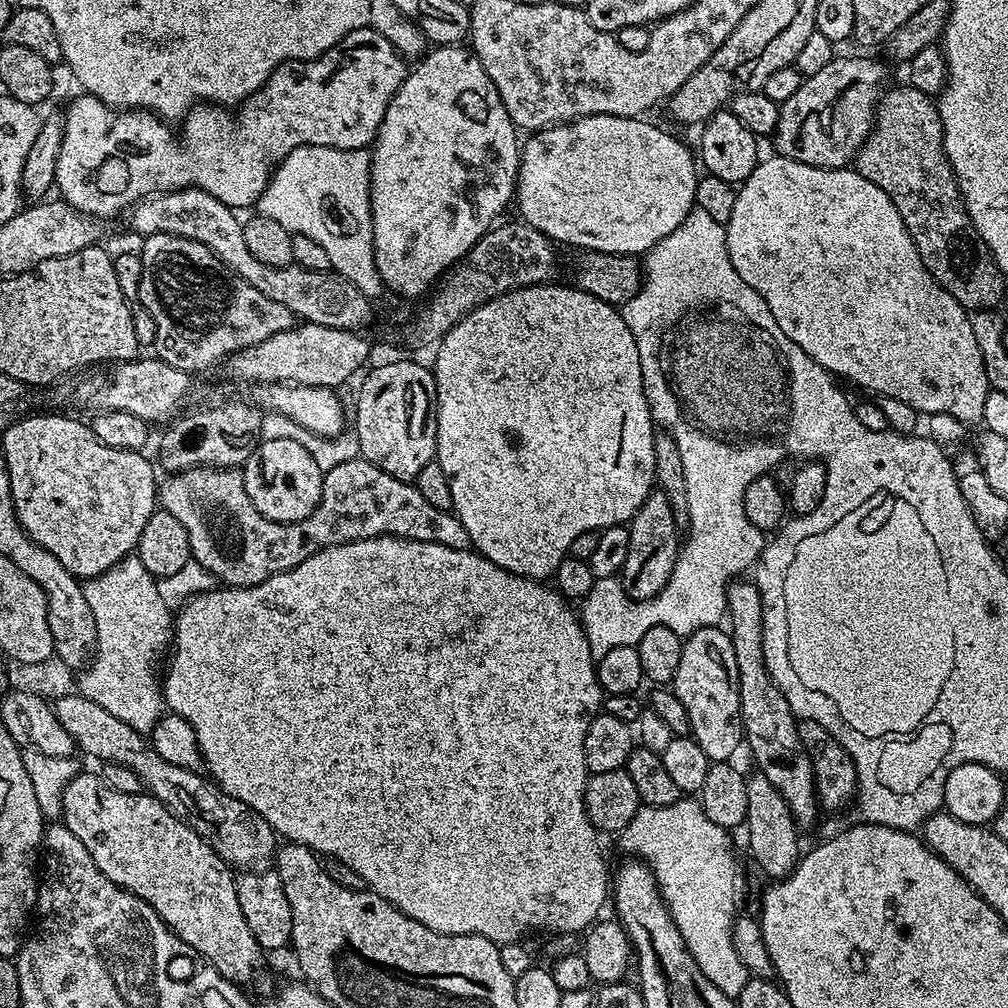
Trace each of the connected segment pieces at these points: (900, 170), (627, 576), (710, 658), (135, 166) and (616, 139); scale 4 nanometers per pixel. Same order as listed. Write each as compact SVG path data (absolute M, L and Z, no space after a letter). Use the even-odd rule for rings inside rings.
M911 86L904 88L889 87L881 95L874 109L872 131L864 140L860 152L855 158L854 167L862 174L862 178L870 178L898 206L898 214L902 214L902 222L906 222L906 230L910 230L910 238L932 277L950 294L965 310L982 308L999 309L1000 299L1004 296L1005 272L997 266L986 242L974 230L960 198L960 187L956 181L954 170L946 158L944 149L944 131L940 121L940 109L933 97L922 90Z
M653 490L646 502L642 502L640 509L632 515L627 529L629 550L622 569L624 590L631 600L648 600L651 596L657 596L666 586L666 582L670 582L670 574L682 547L682 536L674 522L674 514L670 510L666 494Z
M723 627L703 628L691 632L684 640L682 658L678 662L678 670L672 679L671 689L678 694L678 702L686 709L690 718L691 737L702 746L709 762L728 762L733 759L739 748L745 743L744 719L742 718L742 702L738 686L738 662L734 662L734 646L731 635Z
M370 27L355 28L350 34L346 34L346 38L342 38L333 48L326 50L326 54L322 54L317 60L289 60L280 64L279 67L273 70L271 76L268 77L268 81L256 93L248 97L243 104L239 105L237 112L240 113L237 116L231 116L228 113L231 111L227 107L218 104L201 102L193 106L188 111L187 116L183 117L182 125L184 124L184 129L180 132L180 140L172 140L172 132L168 129L171 127L151 110L117 110L108 104L103 104L96 96L80 94L80 97L69 106L68 112L65 111L63 113L64 137L58 152L55 191L58 193L59 199L64 200L70 206L74 206L78 211L97 218L116 216L119 212L121 214L127 213L133 204L140 201L143 196L152 195L153 192L173 192L183 188L201 188L206 190L206 194L214 194L214 198L218 198L218 202L222 202L226 207L233 210L248 208L251 204L253 207L259 201L261 194L266 190L266 186L271 182L272 173L276 171L276 165L281 164L294 150L298 150L307 144L310 146L337 148L347 152L359 152L367 149L375 141L378 130L382 126L382 118L386 114L386 106L390 106L394 94L402 86L402 82L406 77L408 77L409 71L409 65L404 57L394 50L394 46L390 46L390 42L386 42L386 38L382 38L382 34L378 34Z
M594 114L583 116L572 120L568 124L556 124L553 128L543 128L540 132L529 135L522 144L520 154L520 172L516 175L516 191L514 193L515 207L520 207L523 223L531 228L536 228L544 233L549 240L557 245L573 244L576 250L587 250L590 252L617 252L623 256L636 256L647 254L651 248L666 234L674 234L682 222L694 210L695 186L698 179L698 160L692 152L676 136L663 132L656 124L647 124L647 119L635 116L615 116L614 114Z

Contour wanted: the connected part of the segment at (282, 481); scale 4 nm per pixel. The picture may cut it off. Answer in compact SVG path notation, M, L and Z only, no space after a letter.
M290 438L261 439L252 457L242 466L246 494L258 506L258 514L274 522L298 522L320 504L324 473L318 462L310 458L310 450Z

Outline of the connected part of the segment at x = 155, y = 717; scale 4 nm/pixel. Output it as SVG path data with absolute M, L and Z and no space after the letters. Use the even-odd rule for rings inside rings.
M135 554L119 560L101 576L83 581L86 602L90 602L98 626L98 642L95 656L79 673L79 695L90 698L90 702L98 702L102 710L145 734L150 734L166 715L164 690L158 672L156 676L156 663L164 647L165 652L169 647L174 632L173 609L162 602L156 583L157 577L149 574Z

